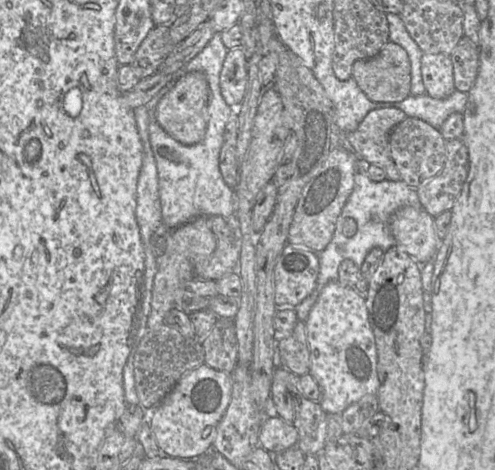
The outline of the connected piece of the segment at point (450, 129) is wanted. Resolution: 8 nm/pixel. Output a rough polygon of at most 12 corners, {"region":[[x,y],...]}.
{"region":[[463,113],[439,132],[445,165],[416,188],[434,218],[452,210],[469,171]]}

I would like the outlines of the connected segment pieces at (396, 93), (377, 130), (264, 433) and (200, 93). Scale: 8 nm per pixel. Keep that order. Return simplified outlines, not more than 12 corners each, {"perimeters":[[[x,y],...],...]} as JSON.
{"perimeters":[[[388,41],[356,61],[352,77],[372,102],[411,92],[409,57]],[[397,108],[372,110],[343,147],[359,164],[401,180],[389,135],[406,118]],[[266,417],[259,443],[269,453],[298,444],[293,422]],[[202,72],[175,80],[156,117],[184,145],[203,140],[209,87]]]}

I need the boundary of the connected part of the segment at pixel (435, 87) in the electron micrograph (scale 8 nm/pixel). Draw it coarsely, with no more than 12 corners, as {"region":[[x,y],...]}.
{"region":[[423,53],[425,94],[445,99],[456,90],[448,55]]}

